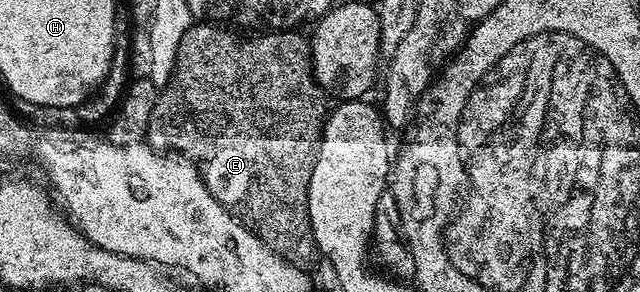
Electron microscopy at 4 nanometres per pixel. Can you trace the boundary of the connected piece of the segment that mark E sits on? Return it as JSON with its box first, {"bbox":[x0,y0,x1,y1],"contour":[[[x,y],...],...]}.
{"bbox":[145,29,328,269],"contour":[[[262,29],[257,33],[243,33],[242,61],[226,61],[226,65],[230,65],[230,89],[208,91],[204,117],[194,117],[188,119],[190,123],[180,121],[172,125],[180,129],[180,133],[174,133],[176,137],[170,133],[170,123],[164,123],[170,121],[168,117],[152,117],[154,125],[152,129],[146,129],[145,142],[155,151],[177,153],[183,159],[189,159],[197,166],[212,197],[216,197],[224,209],[231,211],[281,259],[287,259],[295,267],[310,269],[314,262],[319,262],[320,256],[308,213],[308,189],[322,144],[322,124],[328,114],[328,95],[314,79],[314,67],[310,63],[310,40],[302,33],[298,29]]]}

